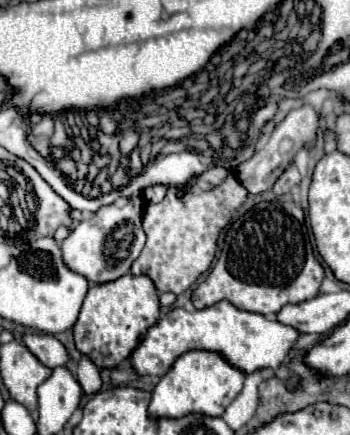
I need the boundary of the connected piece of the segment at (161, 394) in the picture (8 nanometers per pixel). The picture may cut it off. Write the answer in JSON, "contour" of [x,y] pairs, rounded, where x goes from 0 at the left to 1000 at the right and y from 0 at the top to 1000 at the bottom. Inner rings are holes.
{"contour":[[[577,802],[531,807],[440,890],[423,945],[434,959],[526,959],[537,949],[629,959],[651,926],[663,926],[663,917],[674,917],[674,908],[691,899],[697,871],[697,853],[663,844],[629,811]]]}

